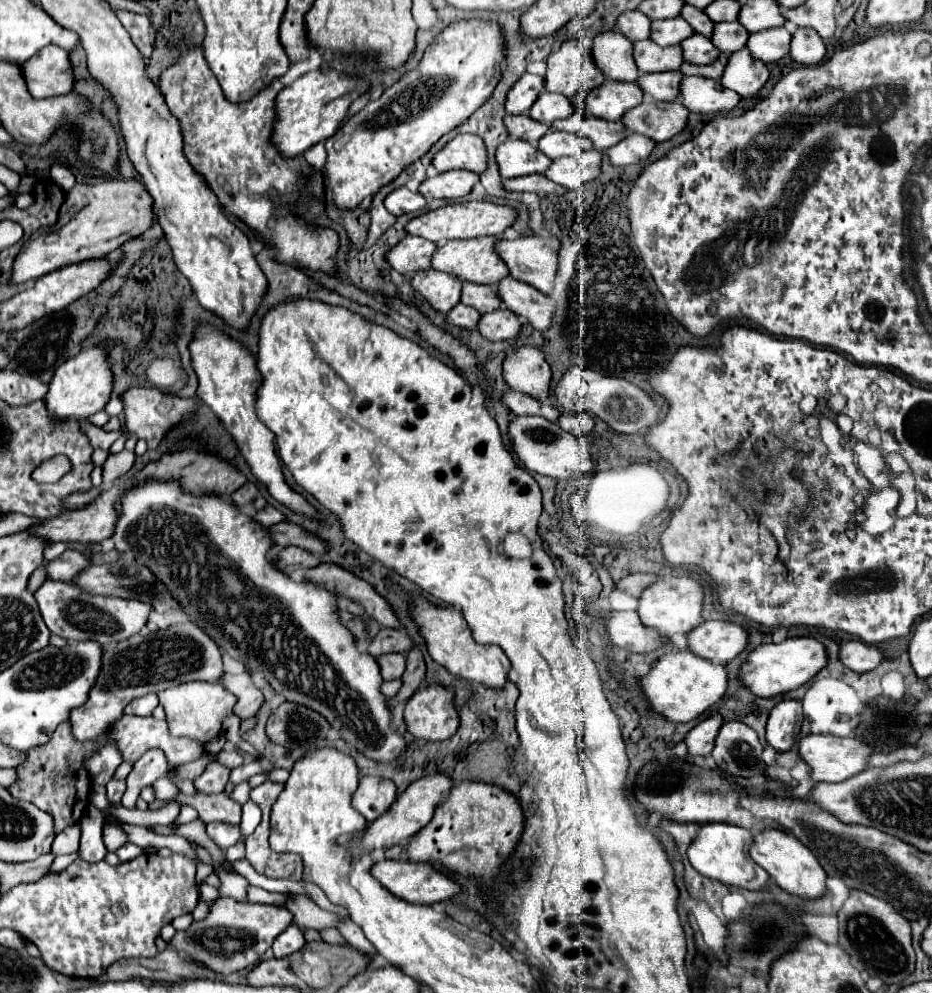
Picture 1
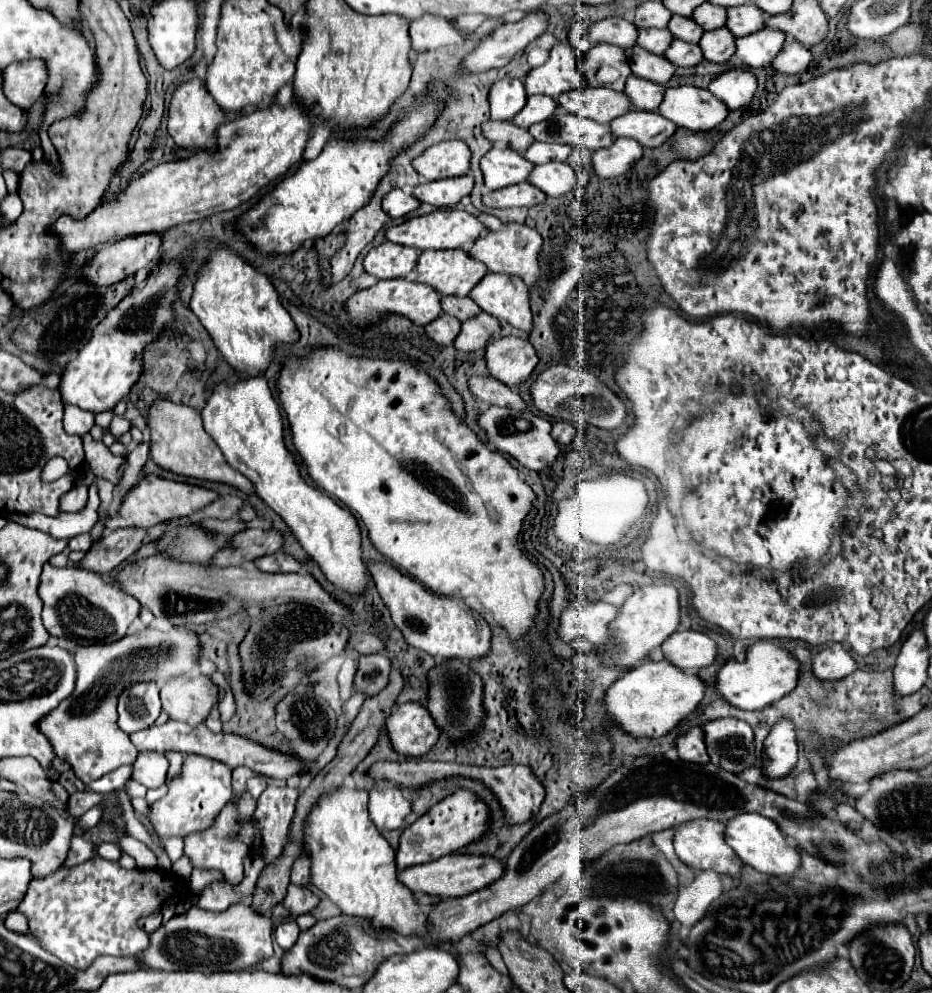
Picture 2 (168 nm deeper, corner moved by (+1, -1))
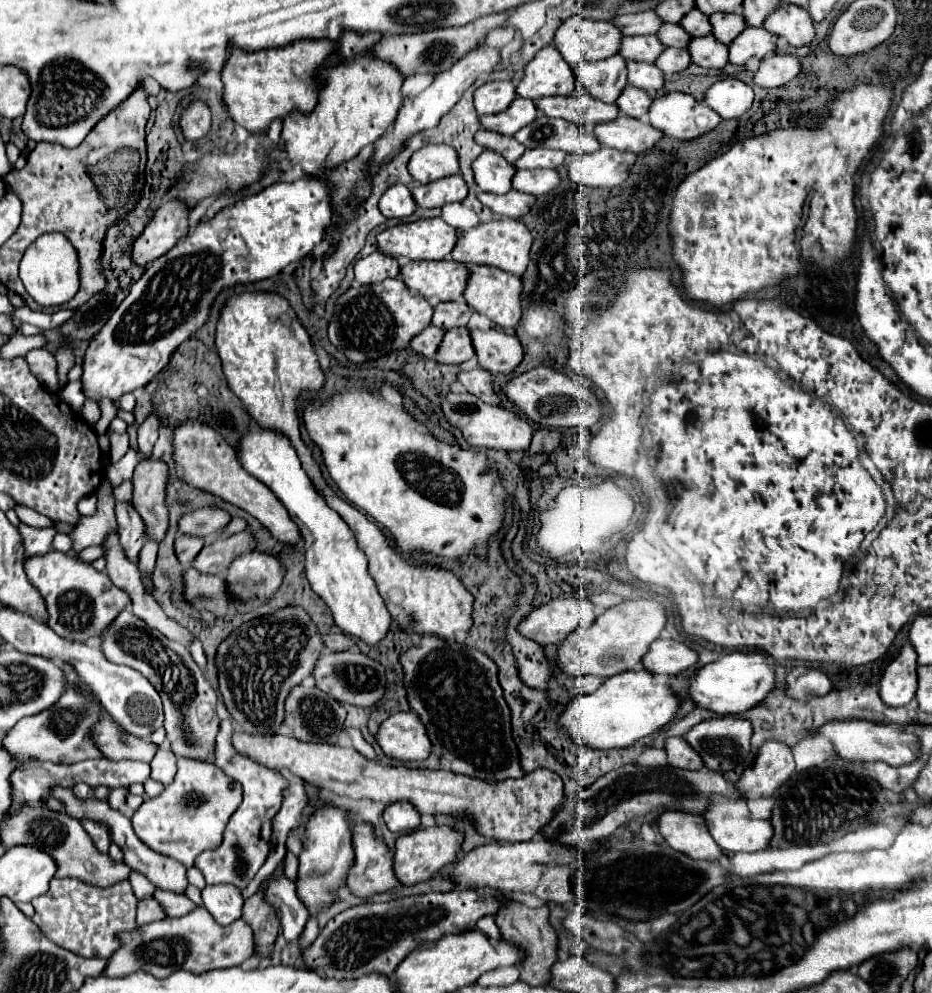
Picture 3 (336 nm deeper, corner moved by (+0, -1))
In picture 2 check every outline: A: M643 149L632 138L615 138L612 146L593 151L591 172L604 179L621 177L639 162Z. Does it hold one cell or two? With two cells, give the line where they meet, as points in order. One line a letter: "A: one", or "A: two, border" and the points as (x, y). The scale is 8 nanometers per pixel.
A: one

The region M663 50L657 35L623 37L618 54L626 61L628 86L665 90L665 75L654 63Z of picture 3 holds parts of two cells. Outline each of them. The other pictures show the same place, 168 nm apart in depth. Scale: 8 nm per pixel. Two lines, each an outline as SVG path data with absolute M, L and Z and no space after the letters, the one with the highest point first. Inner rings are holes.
M657 35L627 36L623 37L618 54L624 61L654 63L663 50Z
M626 61L627 84L636 88L655 88L660 93L665 90L663 71L655 63Z

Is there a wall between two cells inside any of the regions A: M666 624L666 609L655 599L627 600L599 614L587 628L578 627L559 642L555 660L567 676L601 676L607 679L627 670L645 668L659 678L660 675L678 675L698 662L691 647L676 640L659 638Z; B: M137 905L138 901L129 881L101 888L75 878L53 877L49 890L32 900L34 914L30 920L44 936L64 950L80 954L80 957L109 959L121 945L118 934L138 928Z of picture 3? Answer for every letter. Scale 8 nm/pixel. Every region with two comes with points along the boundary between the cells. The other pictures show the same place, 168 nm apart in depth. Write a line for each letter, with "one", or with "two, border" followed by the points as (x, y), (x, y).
A: two, border (658, 638), (648, 647), (646, 653), (639, 661), (641, 665)
B: one

